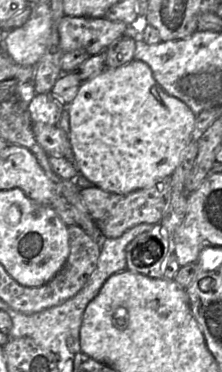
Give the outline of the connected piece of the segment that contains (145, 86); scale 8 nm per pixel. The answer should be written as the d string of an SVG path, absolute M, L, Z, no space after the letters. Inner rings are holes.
M131 60L119 68L104 68L94 77L81 83L78 92L71 103L68 104L70 131L68 139L76 161L77 170L95 187L115 194L128 194L136 190L153 186L163 178L170 177L180 164L182 154L186 147L195 139L196 114L181 100L166 93L157 83L150 66L141 60Z

